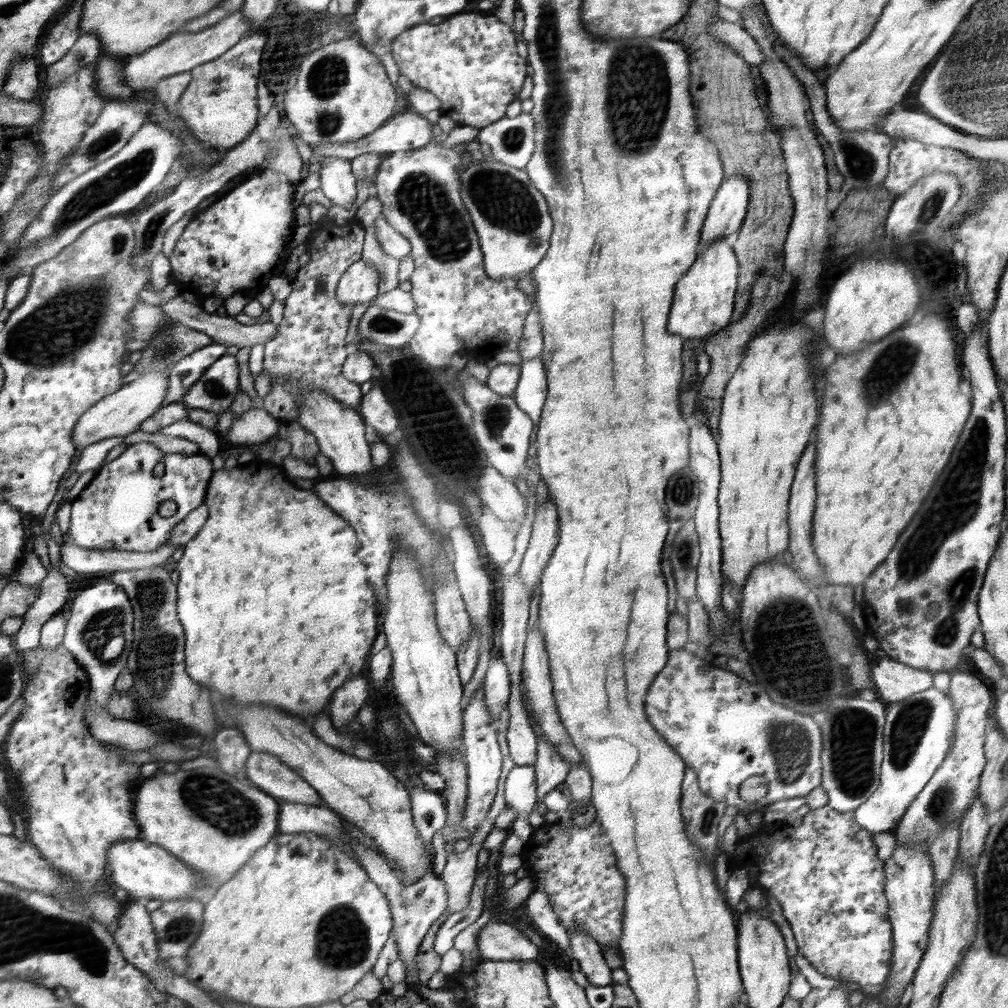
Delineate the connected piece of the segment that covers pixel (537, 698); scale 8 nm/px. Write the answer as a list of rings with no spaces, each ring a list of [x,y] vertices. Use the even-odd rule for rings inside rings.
[[[537,623],[534,628],[527,634],[525,640],[525,651],[523,654],[523,685],[526,687],[526,696],[530,705],[532,705],[532,718],[537,726],[537,730],[541,732],[541,736],[549,740],[553,744],[555,751],[566,762],[576,762],[582,764],[582,755],[573,745],[570,735],[564,728],[564,723],[560,718],[556,704],[554,702],[553,686],[551,674],[549,671],[549,658],[545,649],[542,633],[537,629]]]

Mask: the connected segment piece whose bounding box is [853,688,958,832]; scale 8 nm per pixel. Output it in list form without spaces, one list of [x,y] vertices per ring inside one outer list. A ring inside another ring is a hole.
[[[929,688],[900,703],[886,706],[879,785],[873,795],[853,811],[855,820],[870,832],[893,832],[896,829],[910,804],[947,758],[958,722],[958,712],[948,690]]]

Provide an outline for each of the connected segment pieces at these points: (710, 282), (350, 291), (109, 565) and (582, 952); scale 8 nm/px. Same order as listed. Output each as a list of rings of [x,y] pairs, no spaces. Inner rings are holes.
[[[719,238],[713,242],[707,250],[699,250],[696,263],[691,270],[681,278],[680,292],[676,292],[676,308],[671,308],[670,322],[667,323],[668,332],[678,334],[686,339],[702,339],[702,344],[711,338],[715,332],[723,330],[729,324],[735,303],[735,292],[737,291],[737,276],[739,262],[731,244],[726,243],[726,238]]]
[[[361,257],[347,268],[347,272],[339,280],[335,296],[347,309],[360,303],[370,304],[379,295],[378,277],[379,272]]]
[[[67,541],[61,549],[63,562],[82,574],[98,574],[98,572],[127,571],[142,568],[160,568],[164,566],[182,545],[166,544],[156,552],[130,552],[126,550],[101,551],[87,549]]]
[[[569,928],[567,932],[572,958],[578,961],[580,972],[586,974],[588,982],[594,986],[612,984],[612,970],[607,966],[600,946],[578,928]]]

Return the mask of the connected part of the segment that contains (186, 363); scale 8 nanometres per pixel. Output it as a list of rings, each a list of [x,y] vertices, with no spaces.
[[[214,343],[180,361],[178,366],[171,370],[171,390],[162,406],[173,402],[182,402],[189,390],[196,384],[206,371],[227,353],[227,346]]]

